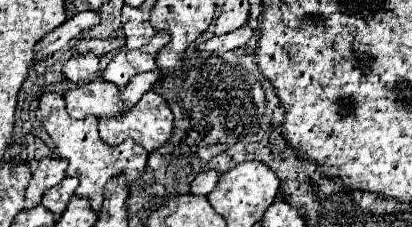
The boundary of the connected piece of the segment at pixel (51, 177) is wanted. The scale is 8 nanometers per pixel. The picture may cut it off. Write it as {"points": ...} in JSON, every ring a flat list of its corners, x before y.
{"points":[[41,158,33,170,33,178,25,190,25,208,35,208,41,204,43,192,57,186,65,178,67,160,63,158]]}

